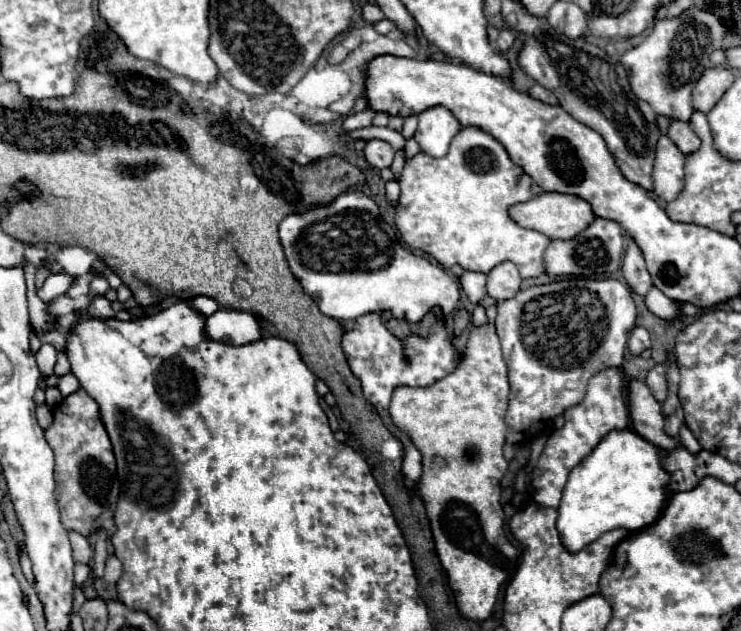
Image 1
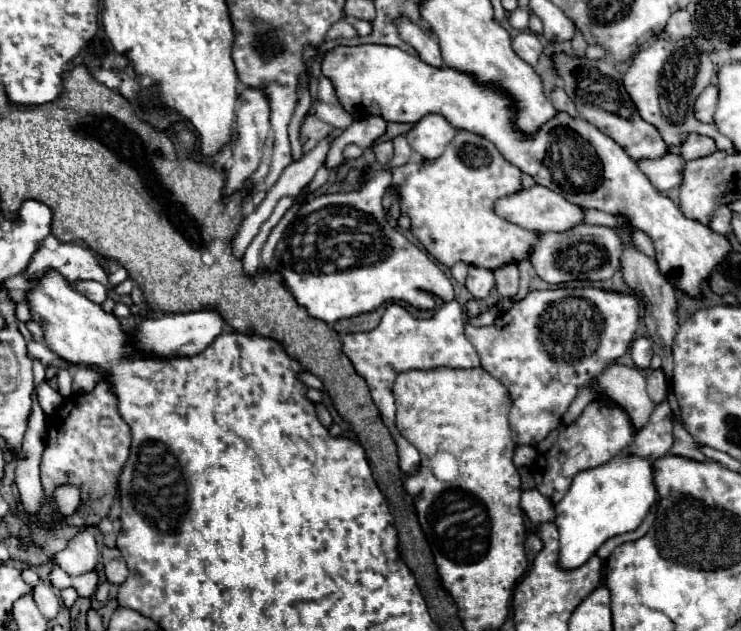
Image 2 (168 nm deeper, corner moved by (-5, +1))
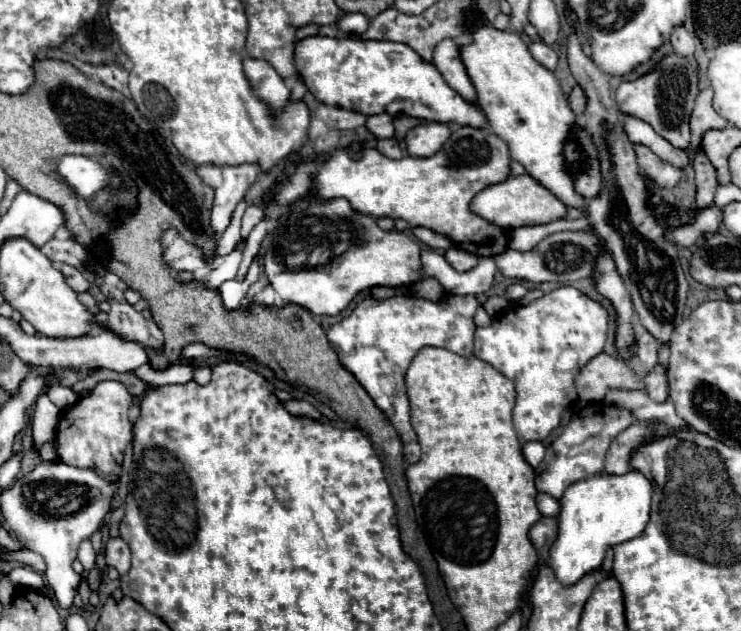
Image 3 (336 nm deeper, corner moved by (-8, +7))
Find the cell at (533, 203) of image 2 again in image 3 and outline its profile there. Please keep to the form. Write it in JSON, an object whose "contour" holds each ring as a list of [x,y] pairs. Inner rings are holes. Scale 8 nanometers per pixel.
{"contour":[[[529,174],[509,176],[505,182],[493,184],[489,188],[481,190],[473,198],[471,210],[475,214],[483,216],[485,220],[489,220],[493,224],[501,224],[503,228],[509,228],[509,230],[519,228],[519,226],[549,224],[553,220],[561,220],[567,216],[567,206],[555,194],[551,194],[543,184],[539,184],[535,178],[531,178]]]}

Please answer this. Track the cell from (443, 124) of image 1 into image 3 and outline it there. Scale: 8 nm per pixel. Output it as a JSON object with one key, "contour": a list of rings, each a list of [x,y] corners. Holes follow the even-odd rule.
{"contour":[[[429,122],[415,126],[407,132],[407,154],[409,156],[433,156],[445,140],[451,136],[451,130],[447,124],[441,122]]]}

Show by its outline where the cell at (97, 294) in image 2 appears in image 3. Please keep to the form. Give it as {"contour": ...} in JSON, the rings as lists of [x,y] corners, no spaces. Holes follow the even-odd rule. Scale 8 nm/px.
{"contour":[[[63,264],[63,266],[59,266],[59,268],[61,268],[61,272],[63,272],[67,284],[69,284],[75,292],[87,292],[87,290],[89,290],[91,282],[89,282],[77,268],[67,266],[67,264]]]}

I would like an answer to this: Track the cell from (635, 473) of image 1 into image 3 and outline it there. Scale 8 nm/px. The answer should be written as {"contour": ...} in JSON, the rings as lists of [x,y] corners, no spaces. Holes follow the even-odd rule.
{"contour":[[[637,470],[627,474],[597,474],[571,484],[561,504],[561,534],[551,546],[551,568],[557,580],[565,586],[575,584],[583,574],[599,570],[605,550],[639,536],[649,522],[651,482]]]}

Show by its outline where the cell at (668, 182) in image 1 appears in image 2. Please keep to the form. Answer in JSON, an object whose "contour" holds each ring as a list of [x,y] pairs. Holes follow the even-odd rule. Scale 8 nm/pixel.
{"contour":[[[666,154],[656,160],[644,158],[644,160],[638,160],[638,166],[660,192],[676,188],[682,182],[684,158],[678,154]]]}

